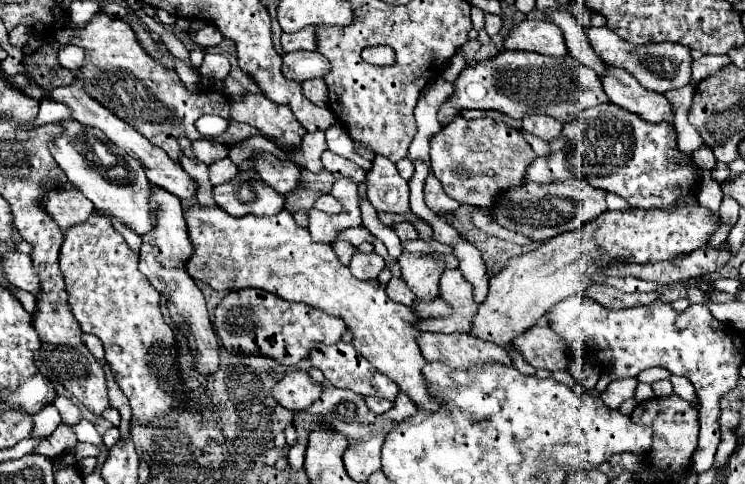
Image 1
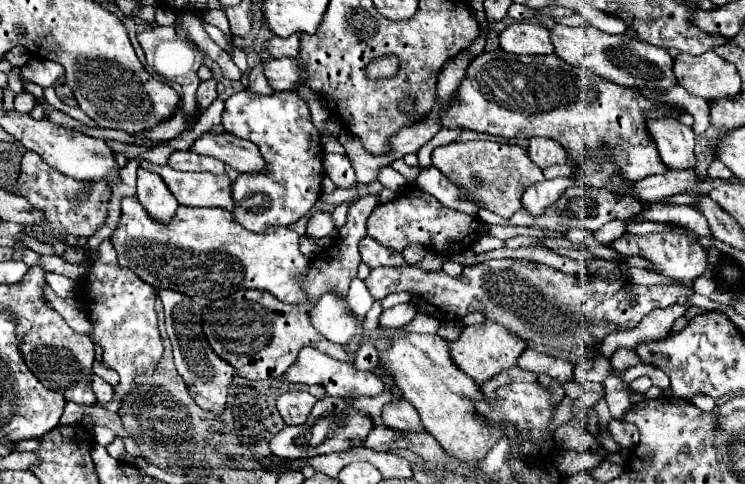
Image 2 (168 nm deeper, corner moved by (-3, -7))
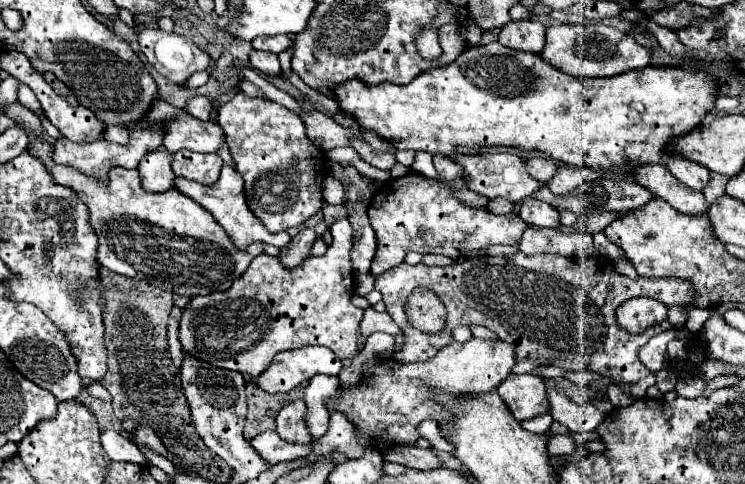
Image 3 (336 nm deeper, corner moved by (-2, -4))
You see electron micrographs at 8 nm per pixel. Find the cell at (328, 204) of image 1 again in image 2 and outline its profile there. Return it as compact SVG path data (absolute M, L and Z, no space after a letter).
M316 212L310 220L308 220L308 228L306 228L306 236L308 238L324 238L334 230L332 218L328 212Z

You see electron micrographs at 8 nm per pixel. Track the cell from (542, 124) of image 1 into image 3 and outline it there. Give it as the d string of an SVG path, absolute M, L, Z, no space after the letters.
M533 157L527 161L527 171L539 181L539 183L547 183L553 173L557 171L557 165L555 161L551 159L545 159L545 157Z

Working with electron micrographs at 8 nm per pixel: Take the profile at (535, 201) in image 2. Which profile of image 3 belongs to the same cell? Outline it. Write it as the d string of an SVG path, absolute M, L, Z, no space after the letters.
M527 197L521 201L521 219L527 225L537 225L537 227L557 227L559 225L559 211L535 197Z

